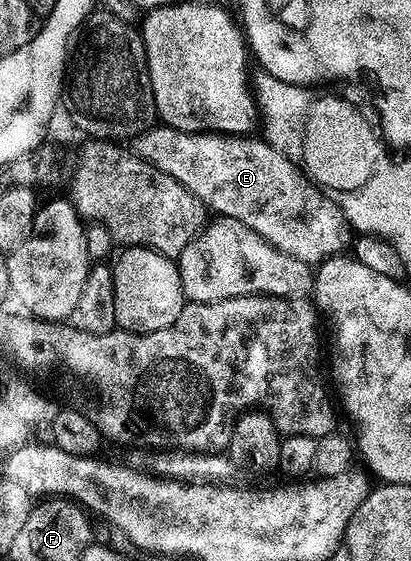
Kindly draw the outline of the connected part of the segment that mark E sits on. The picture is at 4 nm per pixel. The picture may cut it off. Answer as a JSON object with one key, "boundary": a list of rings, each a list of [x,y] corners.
{"boundary":[[[157,124],[152,130],[132,139],[131,150],[147,164],[159,168],[159,172],[179,180],[179,184],[190,190],[206,208],[212,213],[214,210],[214,215],[239,220],[239,224],[251,228],[256,234],[263,236],[263,240],[299,260],[320,264],[327,258],[344,255],[348,251],[345,249],[348,246],[350,249],[355,238],[345,213],[334,204],[326,191],[311,184],[309,175],[288,153],[277,149],[268,141],[259,142],[252,138],[226,136],[220,132],[176,130],[173,126]]]}

